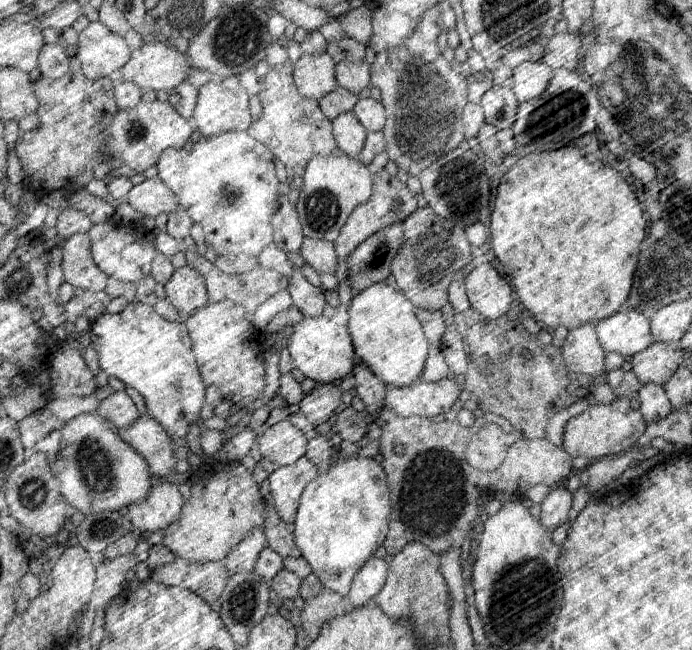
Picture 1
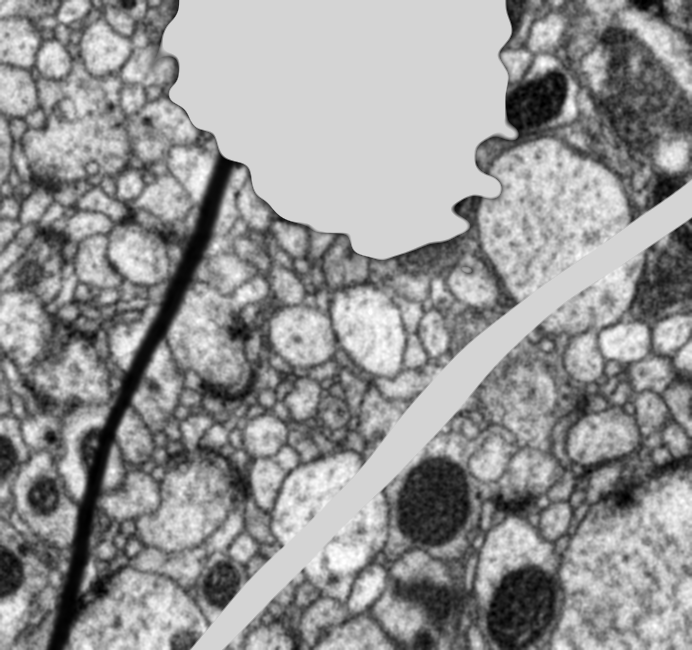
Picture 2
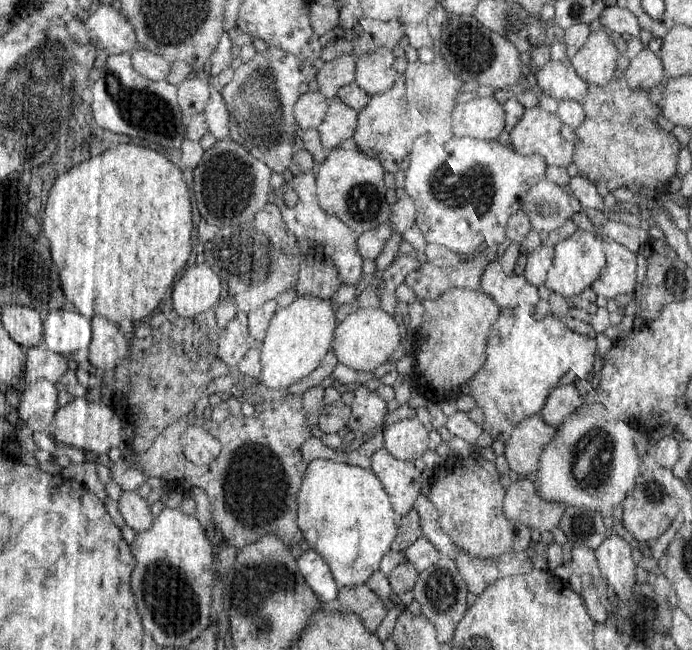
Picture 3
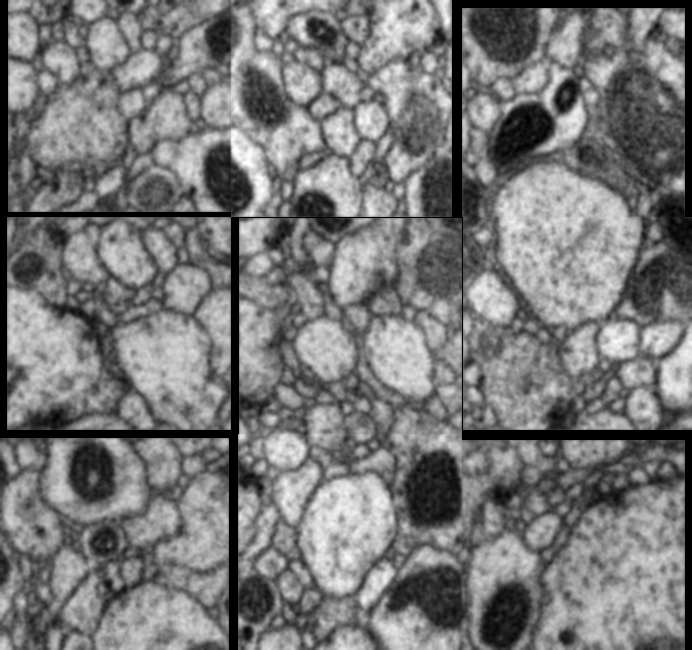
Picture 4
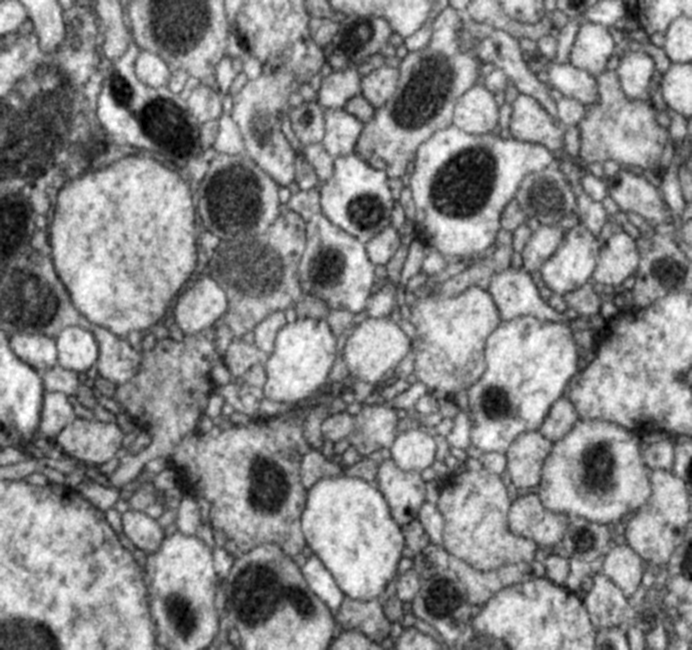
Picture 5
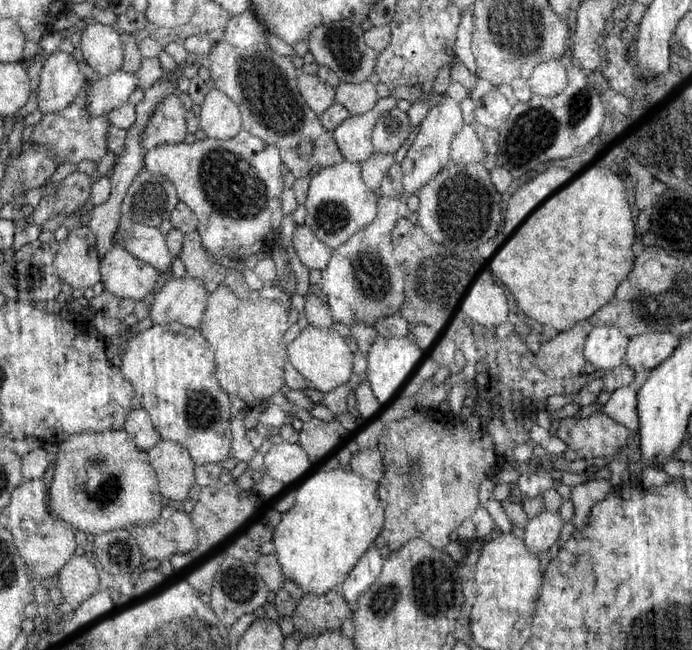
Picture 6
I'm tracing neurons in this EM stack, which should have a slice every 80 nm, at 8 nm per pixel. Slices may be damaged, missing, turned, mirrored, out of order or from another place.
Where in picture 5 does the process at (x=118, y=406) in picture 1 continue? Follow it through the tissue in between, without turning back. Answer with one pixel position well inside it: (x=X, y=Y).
(x=561, y=416)

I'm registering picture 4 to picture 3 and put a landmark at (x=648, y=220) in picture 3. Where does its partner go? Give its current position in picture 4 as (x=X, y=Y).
(x=56, y=207)

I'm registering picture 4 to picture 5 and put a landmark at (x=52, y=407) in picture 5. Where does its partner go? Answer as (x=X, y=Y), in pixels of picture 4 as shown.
(x=640, y=403)

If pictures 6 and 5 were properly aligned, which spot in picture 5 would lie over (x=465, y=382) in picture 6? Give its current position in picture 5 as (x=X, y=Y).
(x=216, y=393)

